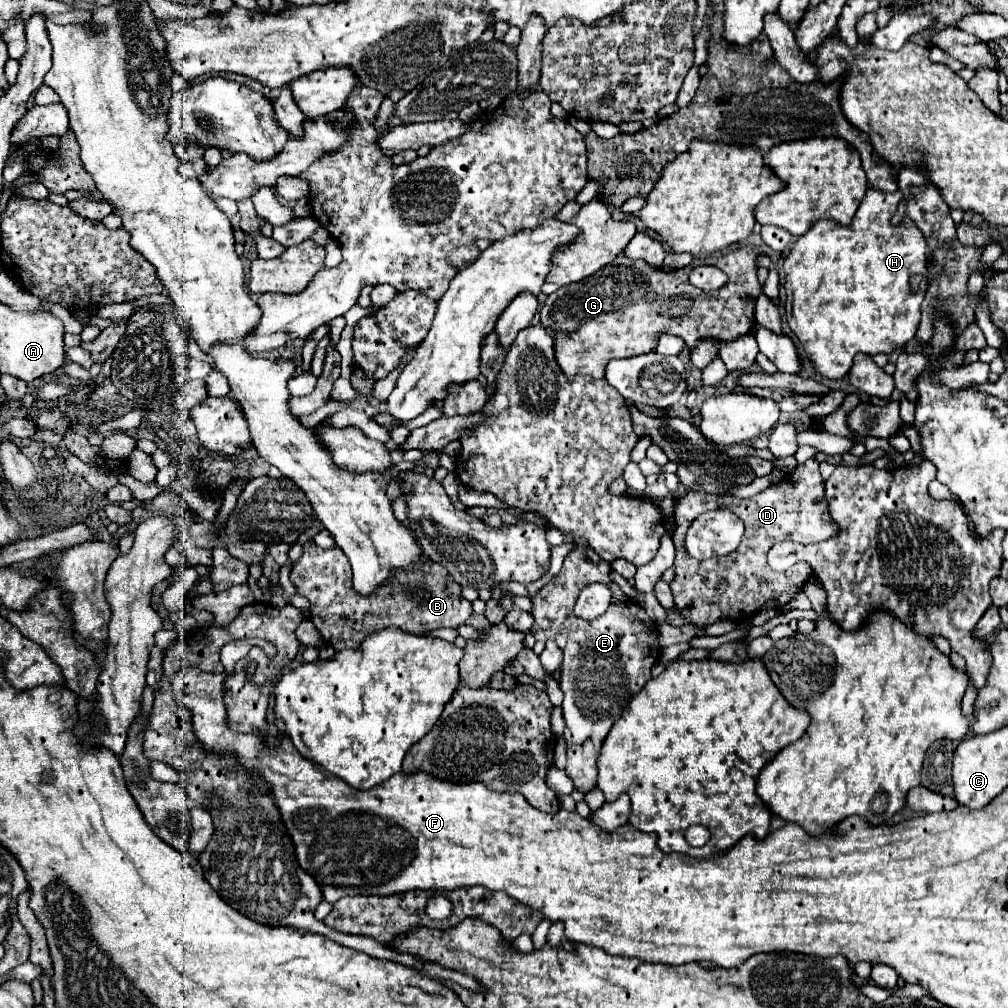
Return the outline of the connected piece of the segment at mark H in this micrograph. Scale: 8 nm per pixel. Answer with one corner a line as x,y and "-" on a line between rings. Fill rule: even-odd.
868,189
852,223
840,225
836,221
816,221
802,237
798,237
784,259
786,271
786,319
792,333
802,343
804,351
812,359
816,371
828,379
842,379
852,367
852,359
858,351
866,355
892,353
894,349
904,349
908,341
914,339
920,321
920,303
926,291
926,237
920,229
904,217
902,223
892,225
890,217
902,199
900,191
886,193
878,189
-
922,275
920,291
912,291
910,277

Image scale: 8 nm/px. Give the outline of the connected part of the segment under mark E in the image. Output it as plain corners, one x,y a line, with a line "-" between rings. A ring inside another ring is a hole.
582,545
567,555
560,575
544,585
532,599
532,633
536,641
552,639
564,653
560,687
564,691
566,775
582,793
596,787
596,757
600,747
622,709
650,679
650,669
660,655
656,623
638,603
622,593
622,589
610,579
610,571
610,563
600,559
590,547
-
588,583
604,583
614,595
610,609
596,621
578,619
572,611
580,591

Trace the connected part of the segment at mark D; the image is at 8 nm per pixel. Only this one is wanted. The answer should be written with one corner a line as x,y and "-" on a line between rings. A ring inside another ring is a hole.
814,459
798,465
784,481
768,487
766,491
750,499
738,499
738,497
728,497
728,495
718,499
706,493
702,495
686,493
686,497
682,497
674,509
674,517
676,517
674,571
676,571
676,577
670,585
676,605
680,607
680,613
668,611
668,621
676,627
684,623
696,623
696,625
706,627
722,619
744,621
764,607
780,609
782,605
786,605
794,597
796,587
798,590
802,589
812,576
812,568
806,562
799,562
786,572
778,573
768,567
766,555
770,547
778,541
794,541
794,543
808,545
808,543
820,543
836,535
836,525
828,519
828,507
824,501
826,501
824,481
820,477
818,463
-
712,503
714,503
714,509
718,507
718,509
728,509
736,513
746,525
746,533
736,552
725,557
696,561
688,553
680,551
680,547
682,547
686,529
698,517
700,507
702,511
710,511

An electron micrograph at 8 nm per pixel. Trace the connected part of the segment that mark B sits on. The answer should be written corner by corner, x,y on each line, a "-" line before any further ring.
308,541
308,543
304,543
304,553
302,553
300,561
294,563
294,567
292,567
290,579
298,587
298,593
304,595
312,603
312,623
320,631
322,639
326,643
330,643
336,651
342,651
348,647
356,649
370,633
386,629
386,627
398,627
412,635
424,635
426,631
432,631
438,627
454,627
456,629
458,625
466,623
468,617
472,615
472,605
460,597
458,583
454,583
454,579
448,575
448,571
444,571
444,567
440,567
438,563
432,563
432,561
424,561
424,567
412,567
412,571
402,571
402,573
394,571
392,579
390,579
392,583
388,581
384,587
378,587
372,595
362,597
362,595
356,595
356,591
352,587
352,569
350,569
346,555
342,553
342,549
340,547
322,549
314,541

